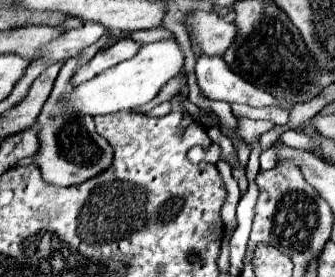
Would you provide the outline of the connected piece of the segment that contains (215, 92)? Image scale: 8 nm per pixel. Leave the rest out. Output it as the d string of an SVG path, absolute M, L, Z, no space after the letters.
M199 57L195 73L203 95L209 99L219 99L230 104L248 104L253 107L275 105L287 111L293 107L293 103L287 103L285 99L275 99L271 93L251 85L244 77L231 71L223 57Z

